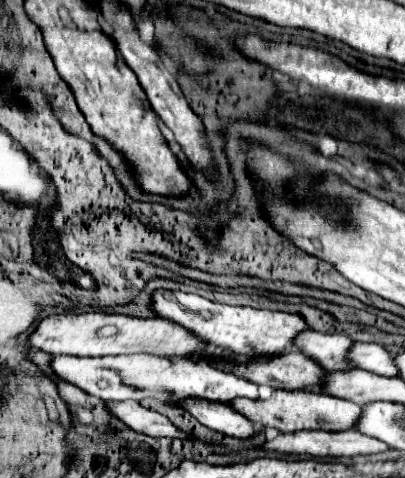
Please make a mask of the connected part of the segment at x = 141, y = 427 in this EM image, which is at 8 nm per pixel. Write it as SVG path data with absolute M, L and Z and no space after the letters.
M108 400L108 402L104 402L104 406L110 412L110 416L118 418L120 422L124 422L128 428L132 428L136 432L156 436L156 438L158 436L180 436L180 438L188 436L186 432L180 432L178 428L174 428L166 416L144 408L136 400L126 400L126 402Z

